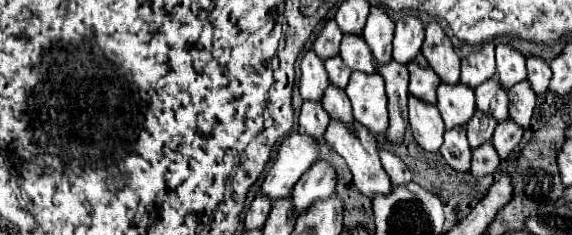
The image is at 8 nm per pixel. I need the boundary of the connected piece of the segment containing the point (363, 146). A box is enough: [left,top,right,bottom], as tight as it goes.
[325,123,391,201]

